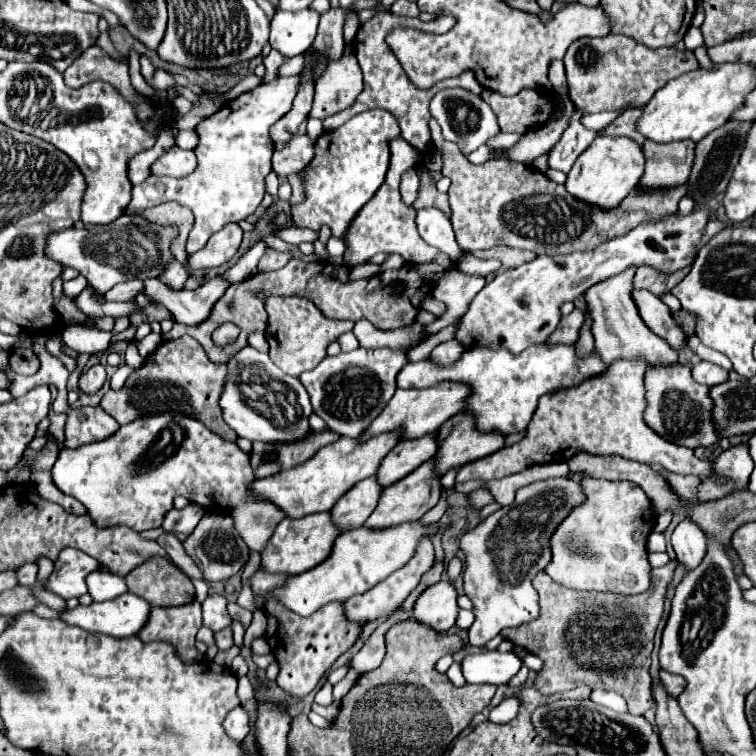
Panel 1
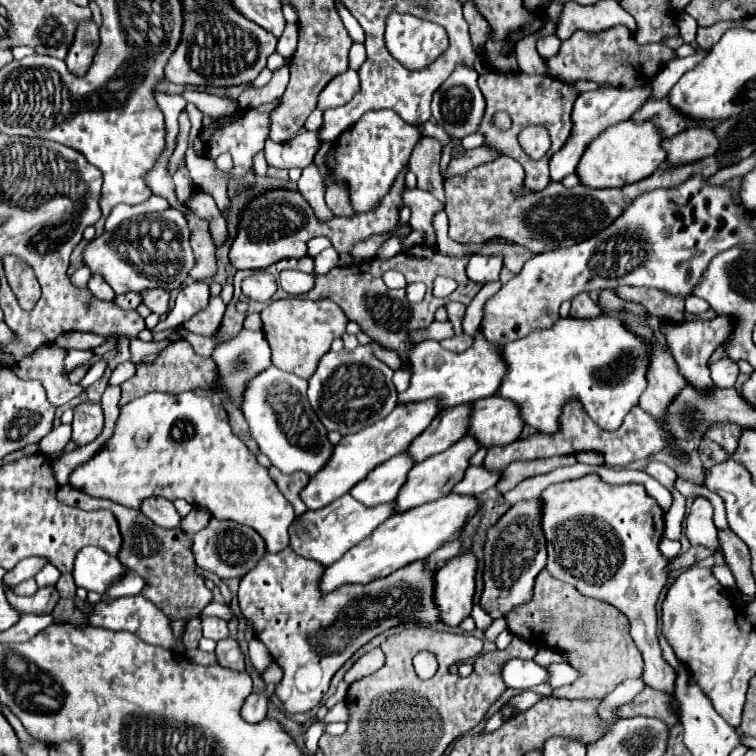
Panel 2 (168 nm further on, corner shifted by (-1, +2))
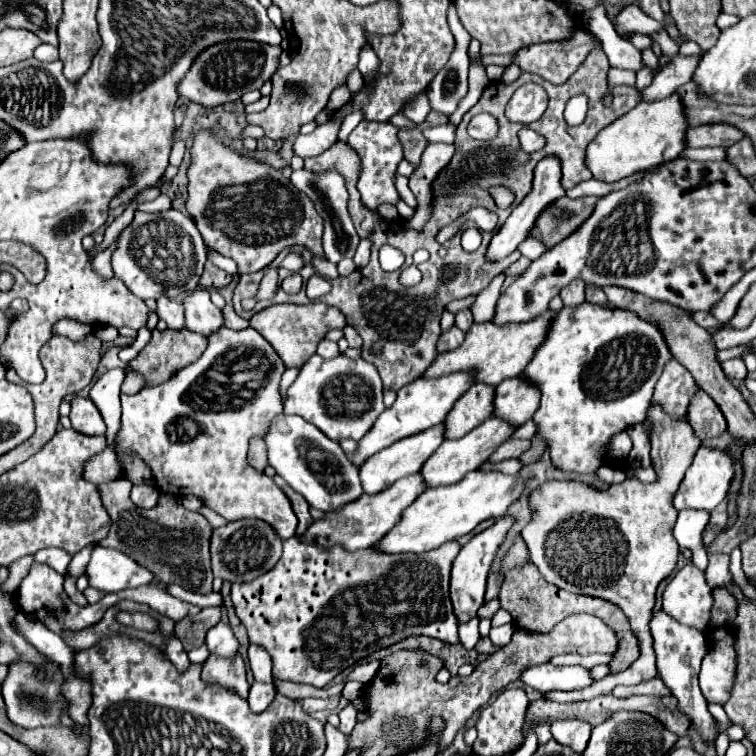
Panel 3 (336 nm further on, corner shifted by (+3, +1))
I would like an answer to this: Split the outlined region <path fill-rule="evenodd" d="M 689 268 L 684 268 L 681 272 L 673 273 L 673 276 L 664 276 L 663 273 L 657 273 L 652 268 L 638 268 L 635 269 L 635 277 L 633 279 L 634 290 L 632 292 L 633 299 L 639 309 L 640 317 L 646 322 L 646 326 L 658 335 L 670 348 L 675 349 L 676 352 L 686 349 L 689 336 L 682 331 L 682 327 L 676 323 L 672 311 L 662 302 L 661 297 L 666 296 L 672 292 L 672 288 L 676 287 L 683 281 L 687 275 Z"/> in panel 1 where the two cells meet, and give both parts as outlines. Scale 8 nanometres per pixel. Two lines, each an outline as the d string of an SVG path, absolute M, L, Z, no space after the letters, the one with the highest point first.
M652 268L635 269L635 277L633 279L634 290L646 290L655 297L661 298L672 292L672 288L676 287L683 281L687 275L689 268L684 268L681 272L673 273L673 276L664 276L663 273L657 273Z
M639 289L633 290L632 296L639 309L640 317L653 333L666 341L666 344L676 352L686 349L689 336L676 323L672 311L662 302L661 298Z

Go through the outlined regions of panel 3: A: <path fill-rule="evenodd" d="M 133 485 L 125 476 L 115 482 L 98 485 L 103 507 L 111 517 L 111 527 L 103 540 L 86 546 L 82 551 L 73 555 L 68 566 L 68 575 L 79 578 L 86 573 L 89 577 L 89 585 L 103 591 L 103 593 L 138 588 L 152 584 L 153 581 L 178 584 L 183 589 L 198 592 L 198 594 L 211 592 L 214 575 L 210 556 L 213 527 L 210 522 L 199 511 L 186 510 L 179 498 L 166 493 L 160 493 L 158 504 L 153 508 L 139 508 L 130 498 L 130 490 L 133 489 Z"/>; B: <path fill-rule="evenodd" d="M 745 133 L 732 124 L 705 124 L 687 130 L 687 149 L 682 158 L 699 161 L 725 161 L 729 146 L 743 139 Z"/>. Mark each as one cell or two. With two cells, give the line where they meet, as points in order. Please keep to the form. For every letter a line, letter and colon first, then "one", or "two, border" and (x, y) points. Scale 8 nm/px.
A: two, border (86, 572), (91, 552), (100, 545), (128, 555), (150, 569), (156, 580)
B: two, border (687, 147), (697, 148), (719, 145), (727, 148)

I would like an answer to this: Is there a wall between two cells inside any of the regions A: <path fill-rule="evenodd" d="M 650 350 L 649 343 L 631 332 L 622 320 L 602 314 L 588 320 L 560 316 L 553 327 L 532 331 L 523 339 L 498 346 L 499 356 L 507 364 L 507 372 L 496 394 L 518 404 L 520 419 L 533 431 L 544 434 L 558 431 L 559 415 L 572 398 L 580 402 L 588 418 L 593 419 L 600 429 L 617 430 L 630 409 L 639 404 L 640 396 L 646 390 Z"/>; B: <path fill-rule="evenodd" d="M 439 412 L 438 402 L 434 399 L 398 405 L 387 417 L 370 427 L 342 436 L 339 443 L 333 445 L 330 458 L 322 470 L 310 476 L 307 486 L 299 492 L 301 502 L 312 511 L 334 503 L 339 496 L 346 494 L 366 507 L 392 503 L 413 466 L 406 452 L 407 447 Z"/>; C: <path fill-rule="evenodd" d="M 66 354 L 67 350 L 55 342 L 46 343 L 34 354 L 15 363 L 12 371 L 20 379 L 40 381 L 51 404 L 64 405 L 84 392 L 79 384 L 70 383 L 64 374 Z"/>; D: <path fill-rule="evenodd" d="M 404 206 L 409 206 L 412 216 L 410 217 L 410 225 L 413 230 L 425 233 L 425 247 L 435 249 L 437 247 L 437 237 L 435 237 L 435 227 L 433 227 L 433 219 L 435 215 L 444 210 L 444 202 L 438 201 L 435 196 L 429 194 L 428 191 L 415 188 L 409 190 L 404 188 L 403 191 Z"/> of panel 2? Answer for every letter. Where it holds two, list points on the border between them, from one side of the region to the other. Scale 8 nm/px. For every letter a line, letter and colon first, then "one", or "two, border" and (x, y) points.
A: one
B: two, border (405, 452), (403, 451), (381, 462), (359, 480), (348, 491), (349, 493)
C: one
D: one

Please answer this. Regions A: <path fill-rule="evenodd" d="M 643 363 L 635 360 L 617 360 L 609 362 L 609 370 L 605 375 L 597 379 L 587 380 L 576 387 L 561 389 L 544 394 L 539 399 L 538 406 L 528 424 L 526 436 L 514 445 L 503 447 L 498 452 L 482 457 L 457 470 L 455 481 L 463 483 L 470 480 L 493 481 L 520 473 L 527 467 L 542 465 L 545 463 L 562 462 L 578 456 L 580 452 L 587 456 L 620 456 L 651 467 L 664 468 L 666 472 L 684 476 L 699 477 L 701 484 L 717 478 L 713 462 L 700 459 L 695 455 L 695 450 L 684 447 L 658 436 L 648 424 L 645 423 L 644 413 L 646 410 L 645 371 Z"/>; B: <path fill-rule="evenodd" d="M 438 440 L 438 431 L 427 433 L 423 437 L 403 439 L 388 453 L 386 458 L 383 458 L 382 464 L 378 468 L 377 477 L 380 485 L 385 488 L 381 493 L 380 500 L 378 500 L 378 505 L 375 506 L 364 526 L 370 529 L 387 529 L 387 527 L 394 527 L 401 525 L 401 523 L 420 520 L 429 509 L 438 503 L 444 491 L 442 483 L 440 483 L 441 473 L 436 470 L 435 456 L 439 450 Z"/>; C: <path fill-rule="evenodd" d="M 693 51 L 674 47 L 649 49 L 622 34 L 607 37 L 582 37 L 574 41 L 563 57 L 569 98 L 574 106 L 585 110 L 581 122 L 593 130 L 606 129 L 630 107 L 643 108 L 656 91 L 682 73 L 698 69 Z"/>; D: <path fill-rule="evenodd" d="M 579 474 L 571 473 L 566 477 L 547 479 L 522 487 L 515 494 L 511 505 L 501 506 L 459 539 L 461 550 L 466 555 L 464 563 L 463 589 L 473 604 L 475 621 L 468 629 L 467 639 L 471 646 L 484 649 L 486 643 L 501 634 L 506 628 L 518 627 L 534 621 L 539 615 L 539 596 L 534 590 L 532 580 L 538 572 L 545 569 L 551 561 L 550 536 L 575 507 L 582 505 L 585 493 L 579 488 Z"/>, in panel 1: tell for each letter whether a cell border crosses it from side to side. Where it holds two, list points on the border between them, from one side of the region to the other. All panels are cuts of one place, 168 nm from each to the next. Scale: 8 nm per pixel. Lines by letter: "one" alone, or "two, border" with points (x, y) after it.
A: one
B: two, border (434, 458), (432, 457), (422, 462), (402, 478), (385, 487)
C: two, border (627, 108), (623, 107), (585, 114)
D: one

